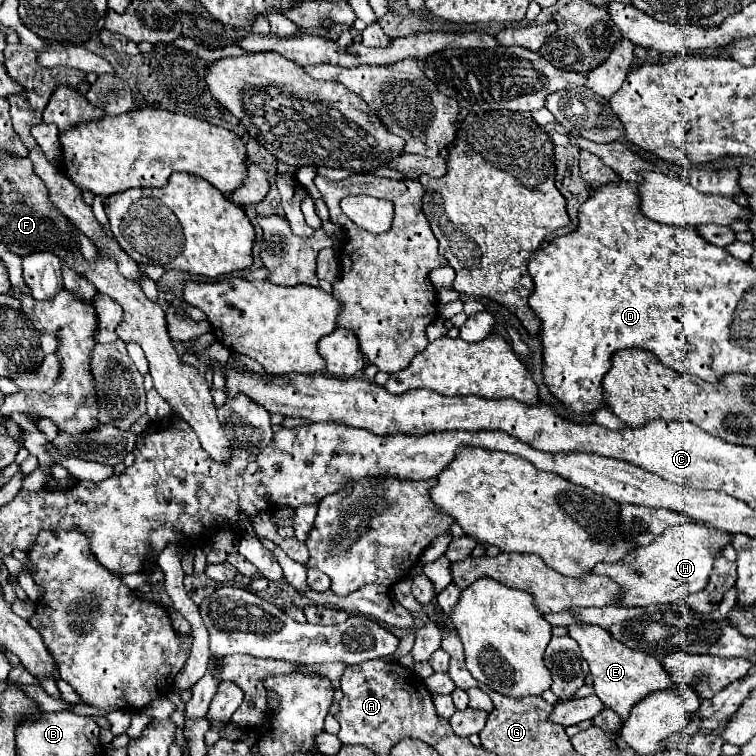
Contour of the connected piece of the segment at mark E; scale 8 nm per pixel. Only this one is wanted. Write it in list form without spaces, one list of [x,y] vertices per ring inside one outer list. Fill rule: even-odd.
[[[569,625],[569,637],[573,637],[585,661],[589,663],[591,675],[593,675],[593,687],[595,695],[609,707],[613,709],[621,721],[627,721],[629,711],[633,705],[637,705],[641,699],[645,699],[649,693],[663,691],[663,689],[673,689],[671,677],[663,671],[661,663],[653,655],[645,655],[641,651],[629,649],[623,643],[617,643],[605,629],[595,627],[595,625]]]

